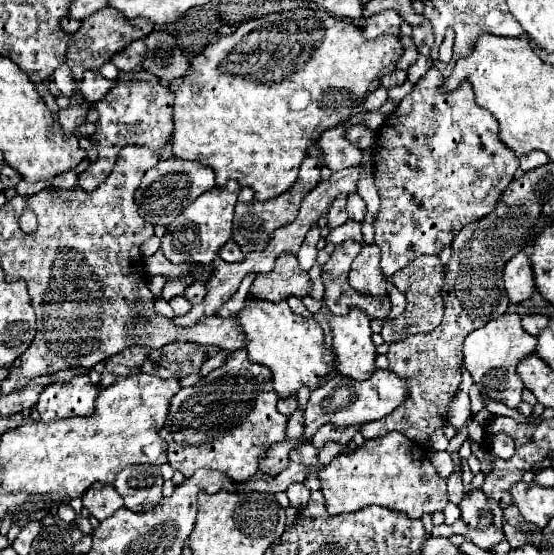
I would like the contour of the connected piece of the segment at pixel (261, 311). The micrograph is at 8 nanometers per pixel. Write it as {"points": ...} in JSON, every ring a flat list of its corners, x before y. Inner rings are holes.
{"points":[[249,296,239,314,233,316,233,320,245,334,245,350,249,354,249,360,263,364,273,372,273,390,281,398,297,394,303,384,315,390,319,378,327,376,335,364,333,352,325,350,323,346,321,326,313,318,295,314,285,300,273,304]]}

